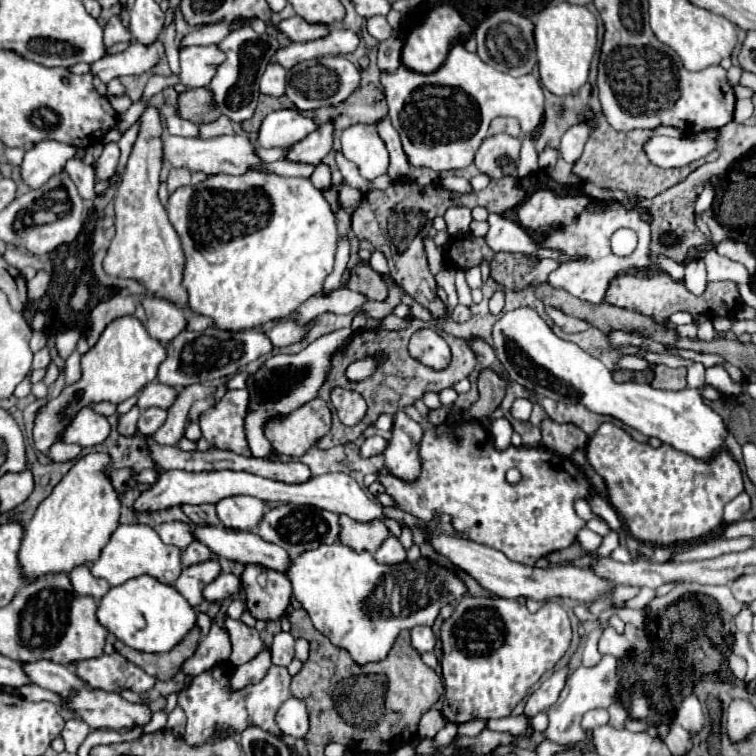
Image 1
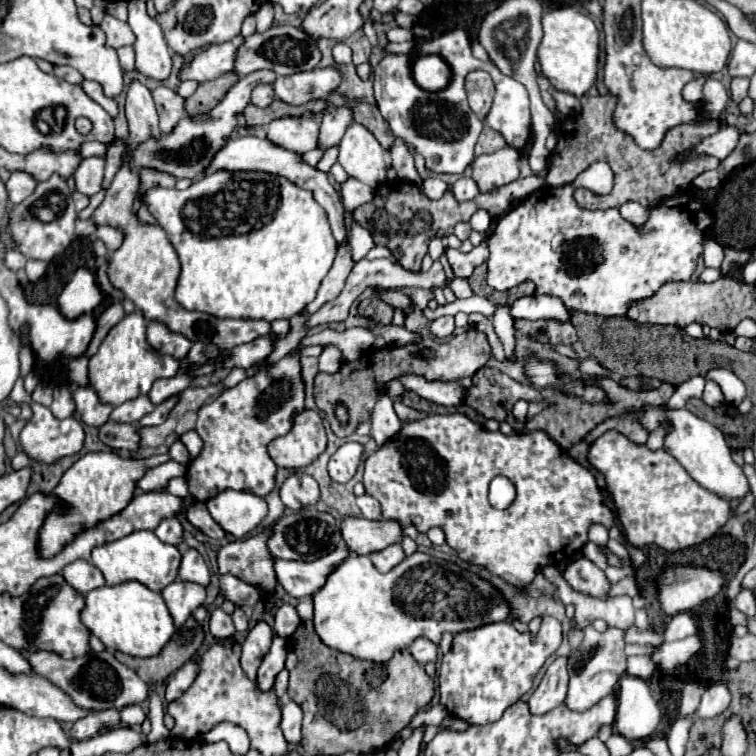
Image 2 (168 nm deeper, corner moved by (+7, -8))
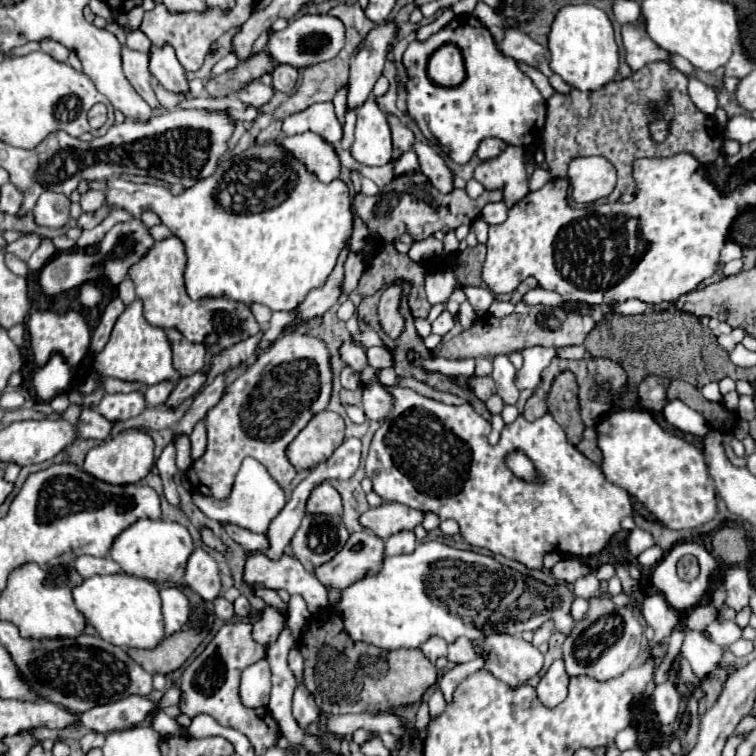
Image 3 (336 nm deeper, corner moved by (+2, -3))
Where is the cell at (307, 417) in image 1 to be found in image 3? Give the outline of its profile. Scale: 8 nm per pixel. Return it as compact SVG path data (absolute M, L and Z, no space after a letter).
M333 411L317 413L287 447L287 457L297 471L313 469L333 455L345 439L345 421Z

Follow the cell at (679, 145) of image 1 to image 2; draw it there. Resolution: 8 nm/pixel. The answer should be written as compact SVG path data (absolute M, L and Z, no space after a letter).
M722 124L720 130L714 136L708 136L704 140L700 140L700 144L692 146L690 150L680 152L676 156L676 162L690 160L692 154L696 154L696 156L714 156L718 160L724 160L736 148L738 136L740 136L740 130L738 128L732 128L728 124Z

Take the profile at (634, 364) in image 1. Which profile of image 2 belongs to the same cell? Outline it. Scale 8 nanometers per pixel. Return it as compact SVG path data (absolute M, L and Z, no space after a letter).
M596 358L584 360L578 368L578 372L586 374L586 376L598 376L598 378L612 378L612 372L608 368L604 368Z

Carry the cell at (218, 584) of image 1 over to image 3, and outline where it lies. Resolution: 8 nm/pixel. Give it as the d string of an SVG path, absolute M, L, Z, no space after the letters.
M251 553L245 563L245 581L249 585L259 583L269 589L285 589L289 595L299 593L313 615L329 607L327 589L293 555L281 555L273 561L265 553Z

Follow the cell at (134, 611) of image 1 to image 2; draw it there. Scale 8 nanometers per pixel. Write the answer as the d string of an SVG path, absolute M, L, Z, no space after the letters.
M124 582L118 586L102 586L86 594L86 608L82 610L84 626L98 636L106 648L120 650L128 656L148 658L160 654L160 648L172 638L174 620L158 592L152 592L140 582Z

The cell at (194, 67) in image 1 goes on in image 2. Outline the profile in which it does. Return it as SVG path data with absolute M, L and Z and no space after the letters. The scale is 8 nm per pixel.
M236 36L230 42L216 44L204 48L200 54L196 54L190 62L186 62L178 74L178 78L184 80L216 80L216 76L222 76L234 68L234 54L238 46L242 44L242 36Z

